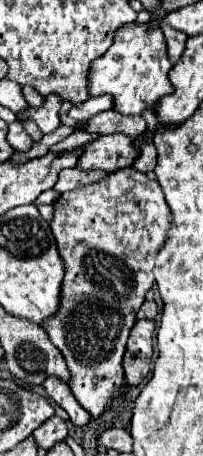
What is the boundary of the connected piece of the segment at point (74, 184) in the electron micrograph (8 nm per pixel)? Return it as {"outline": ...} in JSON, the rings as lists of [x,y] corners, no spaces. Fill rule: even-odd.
{"outline":[[[64,169],[58,177],[58,183],[54,185],[54,189],[58,193],[66,193],[66,191],[72,191],[72,189],[78,189],[86,183],[92,183],[92,173],[88,171],[82,171],[82,169]]]}

